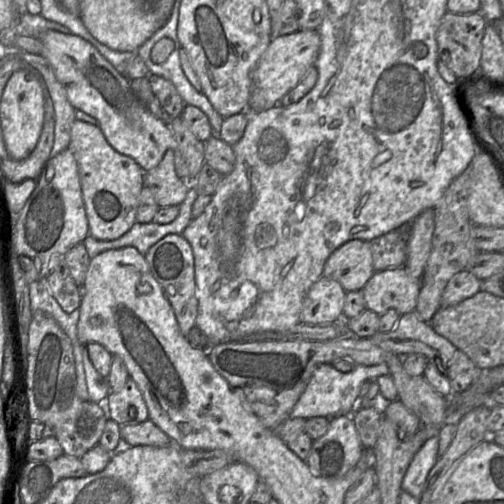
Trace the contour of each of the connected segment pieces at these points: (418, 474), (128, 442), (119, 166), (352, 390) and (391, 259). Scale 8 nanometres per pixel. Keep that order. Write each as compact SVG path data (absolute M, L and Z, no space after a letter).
M439 437L428 439L415 454L402 481L402 490L419 499L425 489L428 475L438 461Z
M150 419L134 425L121 425L120 433L125 446L165 447L173 443Z
M75 119L72 124L69 149L78 166L89 235L98 240L121 237L136 222L144 171L131 157L112 148L98 125L81 120Z
M330 363L321 364L314 370L304 392L293 407L290 418L307 420L312 417L333 418L338 415L351 415L361 400L359 392L362 383L389 374L390 371L386 363L372 366L356 364L354 369L347 373L338 371Z
M412 221L369 241L375 272L405 265Z

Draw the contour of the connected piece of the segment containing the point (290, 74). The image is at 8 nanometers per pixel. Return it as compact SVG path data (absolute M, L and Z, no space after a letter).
M298 30L274 36L252 71L252 88L247 110L260 113L279 104L282 97L294 89L311 66L316 65L321 39L317 30Z

